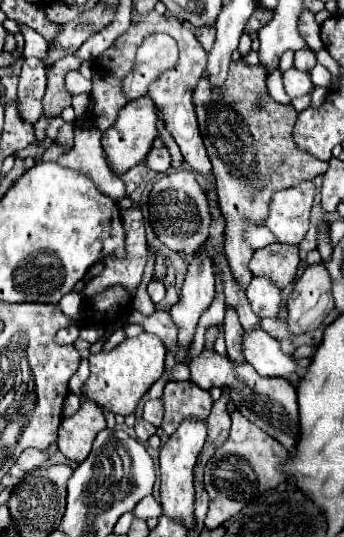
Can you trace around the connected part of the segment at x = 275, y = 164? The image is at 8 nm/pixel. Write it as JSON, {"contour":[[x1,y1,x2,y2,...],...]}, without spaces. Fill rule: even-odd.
{"contour":[[241,60,237,64,231,64,229,78,223,86,213,88,213,86,209,86,209,80,203,76,195,90,195,112,197,112,197,120,199,120,199,130,203,134,203,142,205,142,209,160,213,164,213,174,217,178,219,206,227,220,225,254,231,262,231,270,233,270,237,282,241,282,243,288,247,288,247,284,253,278,253,274,249,272,249,266,247,266,249,258,253,256,253,248,243,240,243,232,245,232,247,224,263,226,263,222,269,214,271,196,275,192,293,188,305,180,313,180,315,176,323,174,325,166,327,166,327,162,321,162,321,160,313,158,311,154,305,154,295,148,291,132,293,132,293,126,297,120,297,110,291,104,283,106,283,104,275,102,267,92,263,92,263,88,265,88,265,70,261,66,247,66]]}

